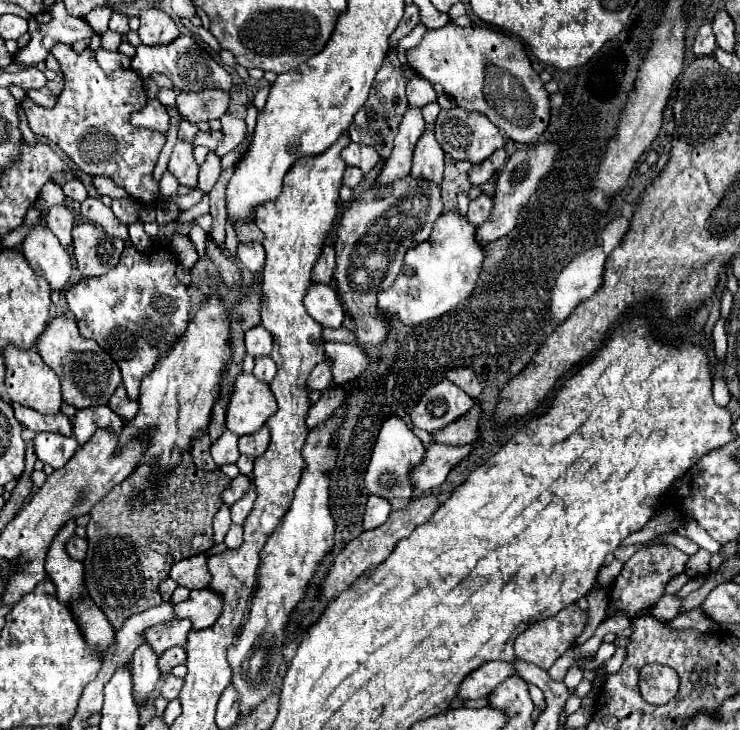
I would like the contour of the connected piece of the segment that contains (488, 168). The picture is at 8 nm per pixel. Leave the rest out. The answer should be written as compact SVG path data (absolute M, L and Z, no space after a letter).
M486 159L484 163L478 163L472 167L470 171L470 183L472 185L482 185L482 183L488 183L492 177L494 177L494 167L492 167L492 161Z

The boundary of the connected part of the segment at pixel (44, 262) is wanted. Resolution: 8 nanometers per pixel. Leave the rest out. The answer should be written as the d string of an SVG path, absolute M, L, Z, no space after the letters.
M36 225L22 243L22 253L30 267L40 273L52 291L62 291L72 269L72 259L66 247L54 237L50 229Z

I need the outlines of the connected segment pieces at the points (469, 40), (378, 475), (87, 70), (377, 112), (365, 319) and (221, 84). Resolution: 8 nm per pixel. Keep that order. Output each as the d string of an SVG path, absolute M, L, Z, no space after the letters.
M446 23L440 29L428 29L420 45L406 51L406 59L420 77L432 85L442 85L444 93L452 97L460 109L484 113L504 133L504 137L520 145L536 143L550 123L550 95L546 93L540 75L532 69L530 59L516 37L512 39L506 33L484 25L458 27L454 23Z
M390 415L378 433L374 451L372 451L372 459L368 463L366 469L366 489L372 495L384 497L384 499L392 499L392 497L404 497L410 499L412 497L412 487L408 483L408 471L420 463L420 459L424 457L424 445L422 441L412 433L412 429L398 417L398 415Z
M58 43L50 53L60 61L66 85L50 111L34 105L32 99L22 101L30 129L38 137L58 145L84 173L92 177L108 175L116 185L124 187L132 199L148 205L158 203L162 193L152 173L166 143L166 135L130 123L130 115L144 109L148 103L142 79L132 69L116 69L112 75L106 75L98 67L90 47L76 53L74 47Z
M384 59L382 69L376 73L376 79L374 79L374 85L372 85L372 91L370 91L366 105L356 113L356 121L348 129L352 141L374 147L384 161L388 161L388 157L392 153L394 137L396 137L396 131L400 127L400 119L404 117L404 111L408 109L404 87L406 87L406 79L400 75L400 71L396 71L388 63L388 59Z
M404 177L382 189L368 189L344 211L336 239L334 281L346 313L354 319L354 331L362 349L382 343L388 333L388 321L376 305L376 293L388 289L400 273L398 267L404 253L428 239L440 215L440 187L412 177Z
M180 35L168 45L138 45L136 55L132 59L132 69L142 77L148 79L152 73L164 73L180 91L204 91L204 89L232 89L232 77L226 69L222 69L190 35Z

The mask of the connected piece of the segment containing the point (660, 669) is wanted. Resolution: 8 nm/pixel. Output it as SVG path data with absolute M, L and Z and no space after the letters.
M648 663L640 669L640 693L652 705L666 705L676 697L680 677L668 665Z

